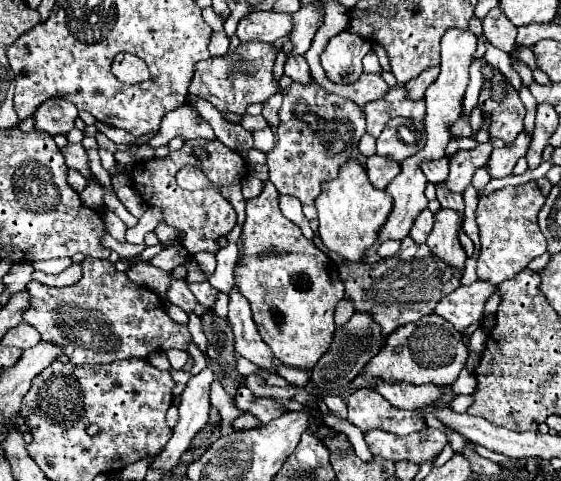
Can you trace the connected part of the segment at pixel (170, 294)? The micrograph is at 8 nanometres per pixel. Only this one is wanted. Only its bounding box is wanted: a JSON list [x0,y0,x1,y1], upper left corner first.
[166,274,206,316]

